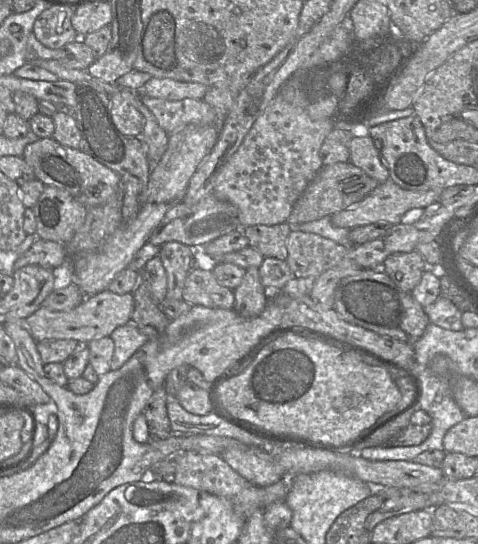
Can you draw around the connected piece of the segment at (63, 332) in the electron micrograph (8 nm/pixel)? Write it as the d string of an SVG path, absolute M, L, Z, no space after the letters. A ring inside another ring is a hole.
M106 289L86 297L80 305L70 311L51 311L40 307L24 320L24 324L36 342L69 339L87 344L95 339L109 337L117 327L128 324L133 309L134 298L131 293L119 295Z

